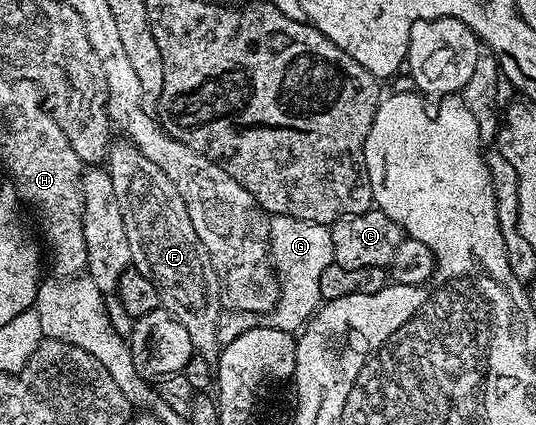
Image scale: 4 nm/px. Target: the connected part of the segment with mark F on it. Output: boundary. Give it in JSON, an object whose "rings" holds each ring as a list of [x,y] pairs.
{"rings":[[[121,138],[110,147],[107,157],[107,171],[111,178],[111,186],[115,186],[115,199],[119,201],[119,214],[123,214],[123,226],[127,229],[127,242],[131,246],[132,267],[139,270],[159,290],[161,307],[179,321],[191,334],[194,353],[201,353],[210,362],[216,361],[219,355],[216,326],[223,311],[221,283],[215,274],[215,266],[211,266],[211,258],[199,242],[199,234],[195,234],[195,226],[191,226],[191,214],[187,214],[187,206],[175,190],[175,182],[155,166],[148,158],[143,158],[141,151]]]}

